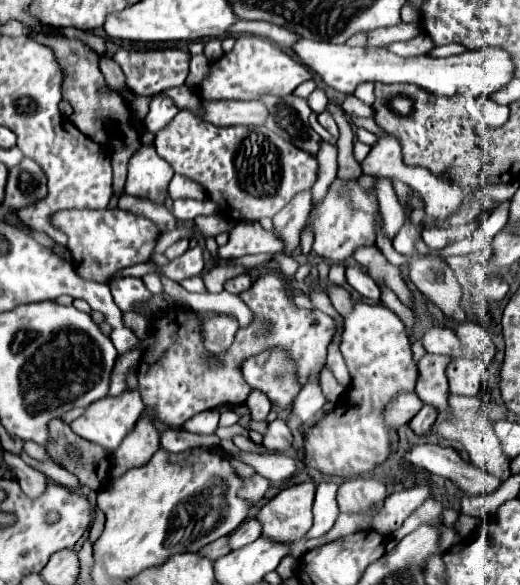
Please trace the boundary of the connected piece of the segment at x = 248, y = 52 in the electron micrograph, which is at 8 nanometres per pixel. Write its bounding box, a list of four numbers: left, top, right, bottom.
[198,34,310,100]

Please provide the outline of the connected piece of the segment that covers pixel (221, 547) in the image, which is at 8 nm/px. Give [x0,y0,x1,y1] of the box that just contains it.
[200,536,232,560]

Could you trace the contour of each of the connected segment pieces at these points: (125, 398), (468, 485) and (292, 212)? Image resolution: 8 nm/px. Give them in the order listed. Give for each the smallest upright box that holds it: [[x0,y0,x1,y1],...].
[[70,390,144,454],[404,444,500,496],[272,192,310,252]]

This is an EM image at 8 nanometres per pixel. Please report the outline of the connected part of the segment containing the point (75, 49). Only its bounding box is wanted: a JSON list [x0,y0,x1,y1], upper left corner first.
[36,32,140,194]

